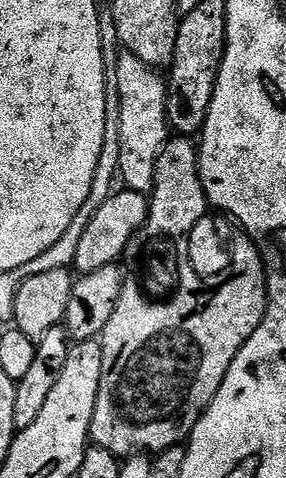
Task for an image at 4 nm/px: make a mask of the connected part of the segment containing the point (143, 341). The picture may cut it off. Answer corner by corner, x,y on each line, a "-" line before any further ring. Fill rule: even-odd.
188,136
169,137
168,143
162,148
158,156
158,164
154,172
154,184
150,201
148,203
148,219
144,226
136,233
135,238
129,244
126,251
126,277
124,287
118,296
118,304
114,308
114,316
110,316
110,324
106,324
102,335
102,380
98,384
98,396
94,404
94,416
90,424
90,438
95,445
106,448
106,452
115,454
123,460
133,454
141,452
159,452
170,450
173,446
187,443
192,437
192,429
198,424
198,420
206,412
206,408
218,396
218,388
222,388
222,380
226,380
226,372
230,372
230,364
238,356
240,349
254,336
256,329
262,324
262,320
268,311
268,276
264,272
264,259
256,248
256,243
233,224
231,228
222,228
218,234
218,240
222,244
222,250
226,252
226,266
216,274
202,274
194,260
192,260
192,236
198,220
210,213
208,197
202,188
200,179
200,151
197,143

